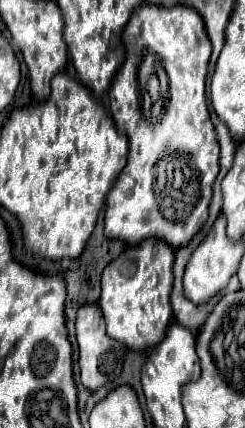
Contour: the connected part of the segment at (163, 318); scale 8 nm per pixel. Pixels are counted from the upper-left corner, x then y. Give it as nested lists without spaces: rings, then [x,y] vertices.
[[[145,239],[145,243],[127,245],[123,257],[117,257],[103,269],[99,307],[103,309],[109,337],[117,339],[119,343],[135,351],[149,351],[165,337],[165,331],[171,323],[169,297],[171,297],[171,283],[173,283],[173,257],[175,251],[167,243],[161,243],[161,239]]]

